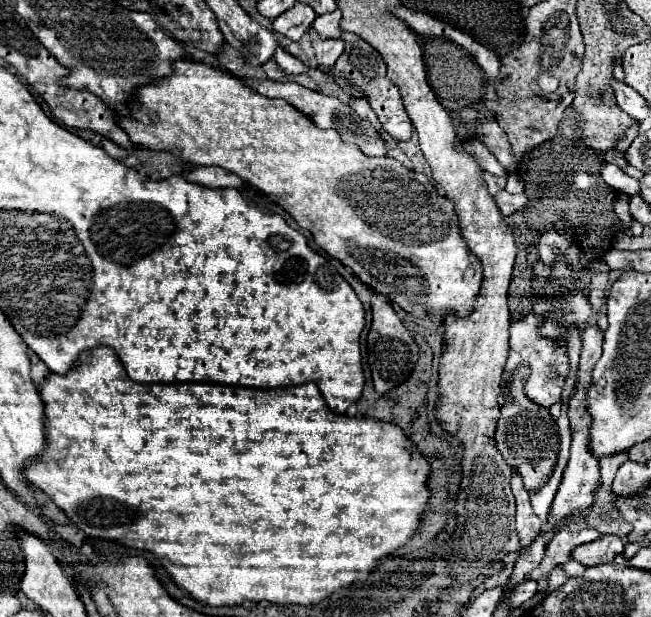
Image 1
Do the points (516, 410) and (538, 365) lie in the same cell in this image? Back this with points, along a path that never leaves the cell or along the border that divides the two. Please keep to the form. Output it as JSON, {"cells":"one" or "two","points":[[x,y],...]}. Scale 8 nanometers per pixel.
{"cells":"two","points":[[515,370],[524,362],[528,364],[529,376],[526,378],[524,390],[526,396],[530,397],[530,400],[533,401]]}

